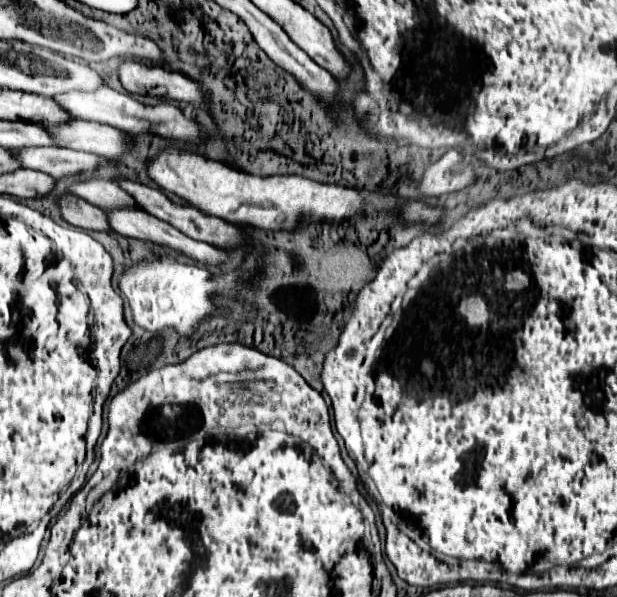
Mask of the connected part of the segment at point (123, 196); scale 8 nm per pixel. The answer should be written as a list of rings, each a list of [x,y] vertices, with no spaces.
[[[90,178],[84,182],[70,184],[68,188],[72,194],[88,200],[98,208],[120,208],[120,206],[136,206],[134,198],[130,198],[122,188],[118,188],[110,180]]]

